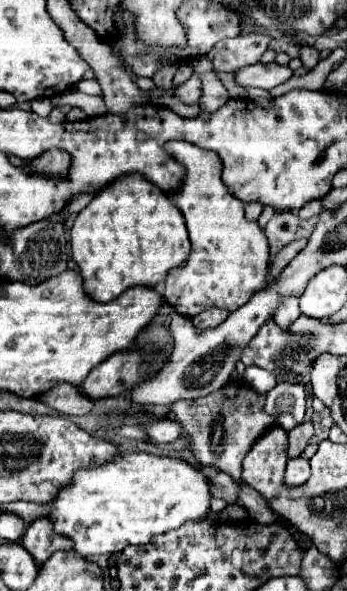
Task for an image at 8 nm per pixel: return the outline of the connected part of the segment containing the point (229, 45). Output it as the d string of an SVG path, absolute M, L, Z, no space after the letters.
M243 33L233 39L221 39L207 57L213 63L213 71L239 71L241 67L259 63L259 57L267 51L271 37L257 33Z

